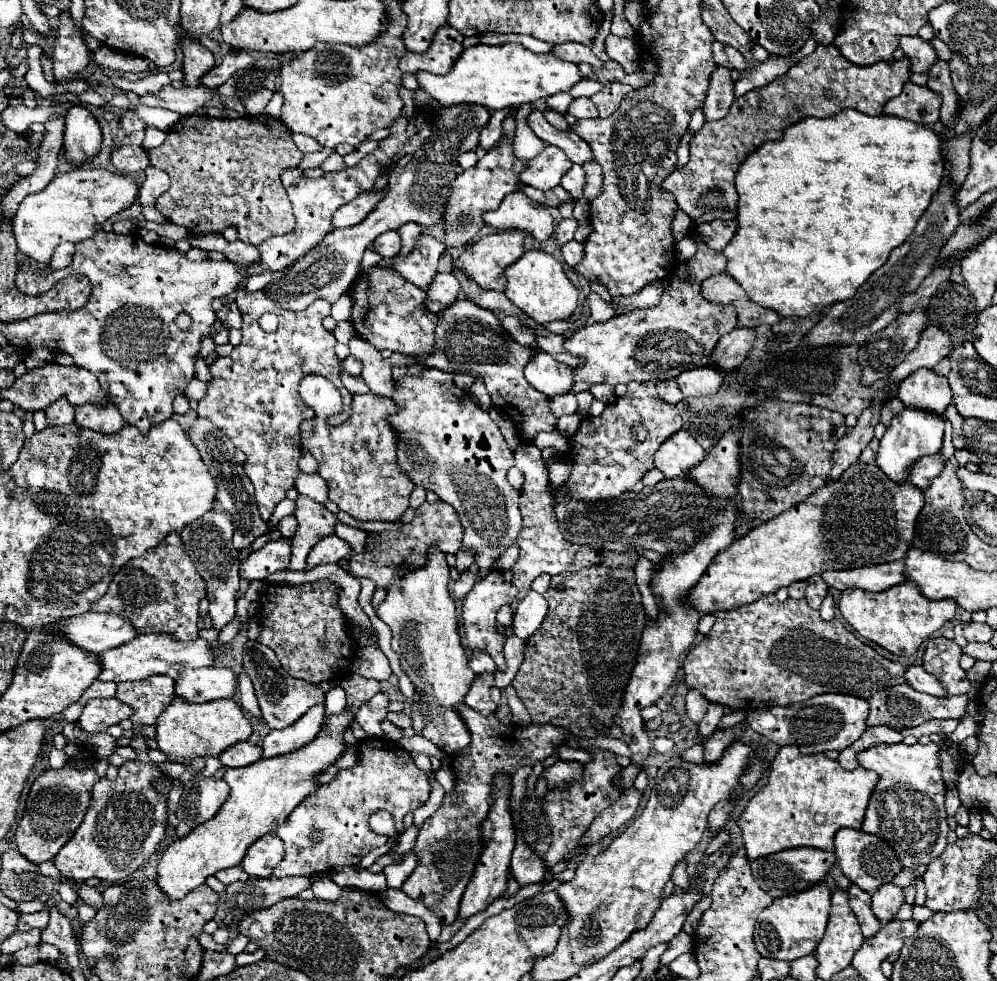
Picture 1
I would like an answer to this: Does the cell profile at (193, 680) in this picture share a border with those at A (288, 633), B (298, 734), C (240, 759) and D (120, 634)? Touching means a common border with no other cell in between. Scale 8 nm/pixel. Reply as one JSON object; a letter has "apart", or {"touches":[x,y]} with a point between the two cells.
{"A":"apart","B":"apart","C":"apart","D":"apart"}

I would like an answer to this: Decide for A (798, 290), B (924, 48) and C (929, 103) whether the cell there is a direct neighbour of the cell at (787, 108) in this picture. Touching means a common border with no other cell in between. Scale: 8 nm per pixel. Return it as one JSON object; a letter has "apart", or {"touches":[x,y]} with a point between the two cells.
{"A":{"touches":[741,164]},"B":{"touches":[909,64]},"C":{"touches":[893,96]}}

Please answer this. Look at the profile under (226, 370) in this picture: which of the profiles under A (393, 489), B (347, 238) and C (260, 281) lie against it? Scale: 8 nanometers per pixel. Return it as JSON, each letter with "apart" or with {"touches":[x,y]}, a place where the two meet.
{"A":{"touches":[348,417]},"B":{"touches":[293,310]},"C":{"touches":[251,292]}}

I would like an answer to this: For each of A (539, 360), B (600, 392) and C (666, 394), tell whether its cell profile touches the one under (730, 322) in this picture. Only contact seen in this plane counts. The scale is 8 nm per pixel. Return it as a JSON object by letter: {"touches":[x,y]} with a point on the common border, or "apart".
{"A":{"touches":[572,375]},"B":{"touches":[603,383]},"C":{"touches":[665,379]}}

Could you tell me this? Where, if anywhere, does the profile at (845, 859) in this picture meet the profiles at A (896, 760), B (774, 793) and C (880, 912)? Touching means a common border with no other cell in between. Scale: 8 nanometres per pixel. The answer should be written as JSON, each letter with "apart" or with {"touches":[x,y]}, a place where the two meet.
{"A":{"touches":[886,842]},"B":{"touches":[838,830]},"C":{"touches":[880,886]}}

